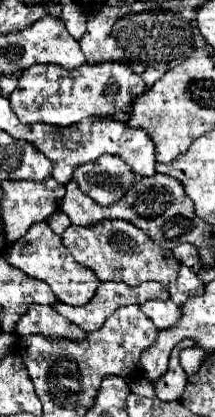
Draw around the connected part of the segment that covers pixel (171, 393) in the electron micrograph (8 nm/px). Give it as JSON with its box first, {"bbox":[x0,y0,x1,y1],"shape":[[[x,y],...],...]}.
{"bbox":[152,347,188,401],"shape":[[[182,347],[174,349],[174,355],[170,357],[168,371],[160,379],[152,381],[152,387],[154,387],[154,393],[156,393],[158,399],[164,399],[164,401],[180,399],[180,395],[184,391],[184,383],[188,381],[188,377],[184,375],[184,369],[178,363],[178,353],[180,351],[182,351]]]}

